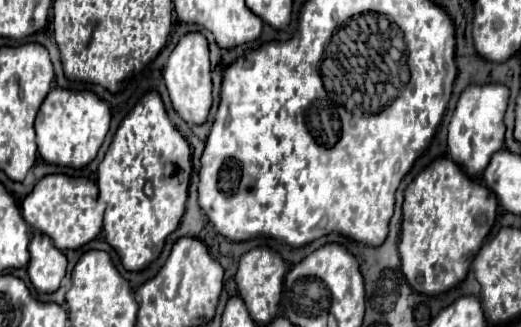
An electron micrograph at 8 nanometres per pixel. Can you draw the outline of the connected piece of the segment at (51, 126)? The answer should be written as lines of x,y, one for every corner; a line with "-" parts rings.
55,87
45,97
35,121
39,155
49,165
83,169
97,157
97,151
103,145
105,135
109,131
109,123
111,123
109,105
103,99
99,99
95,93
67,91

